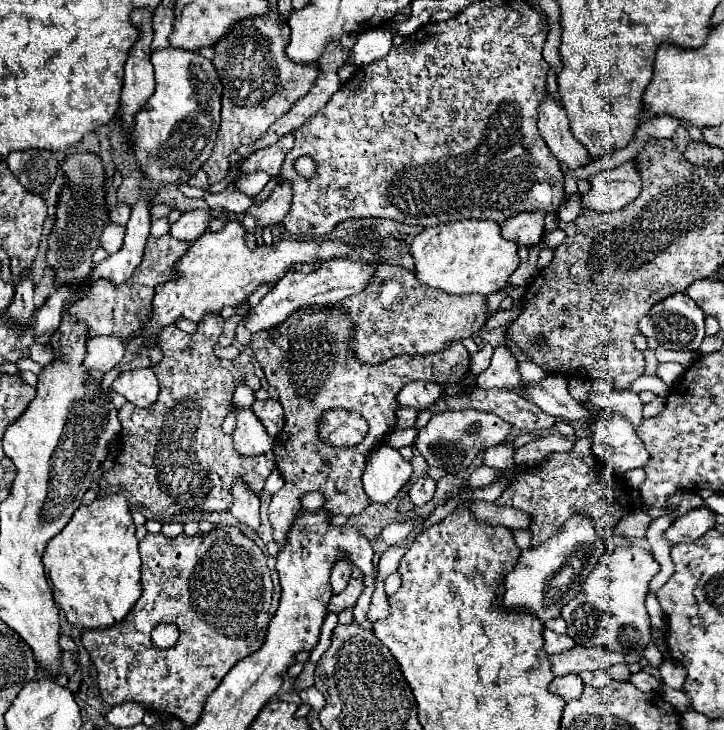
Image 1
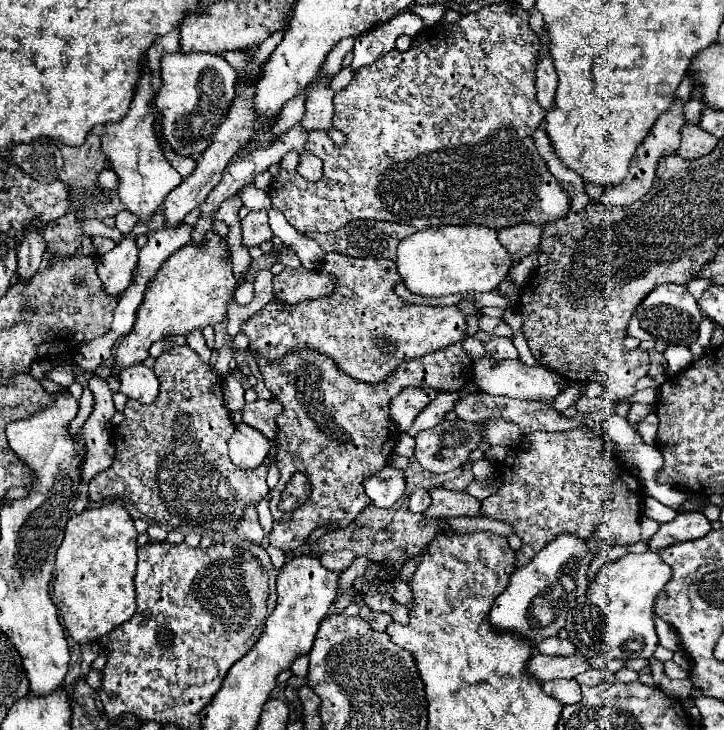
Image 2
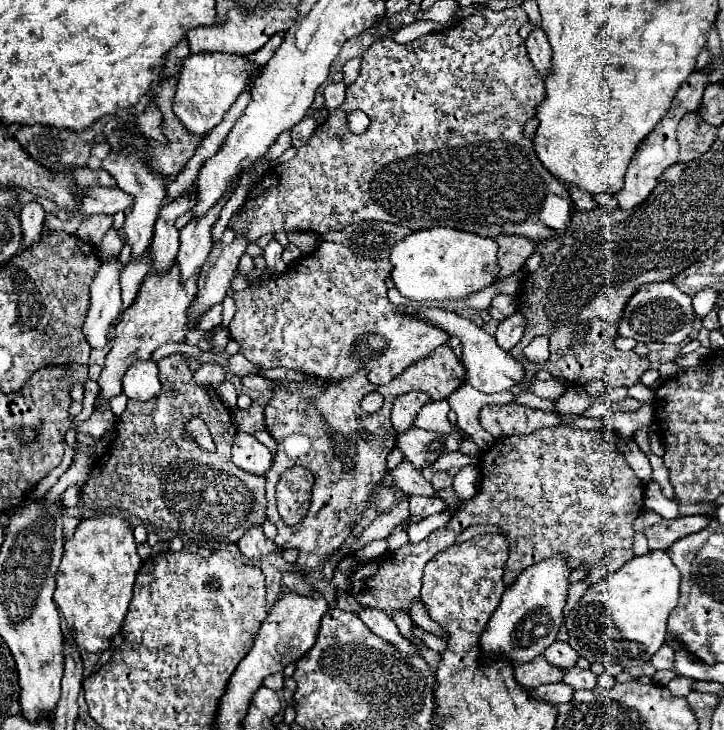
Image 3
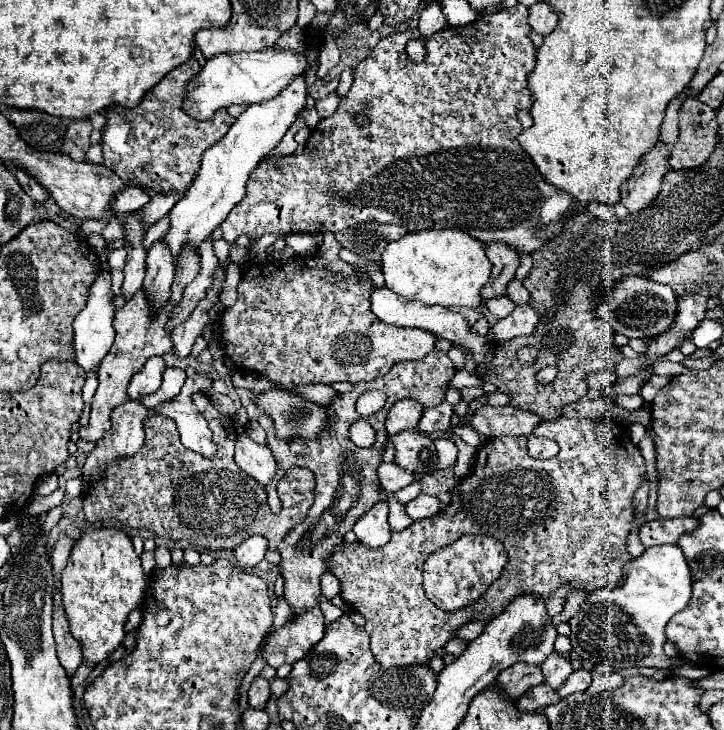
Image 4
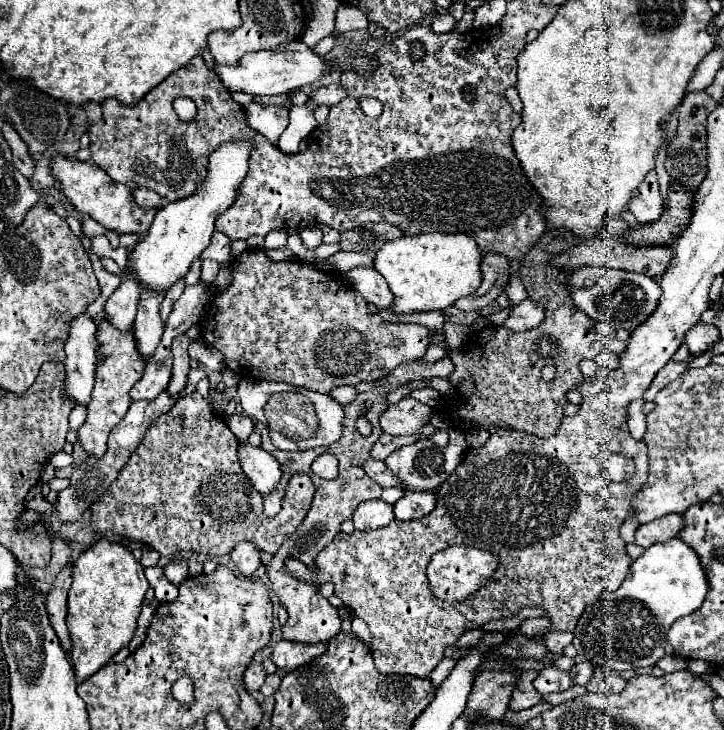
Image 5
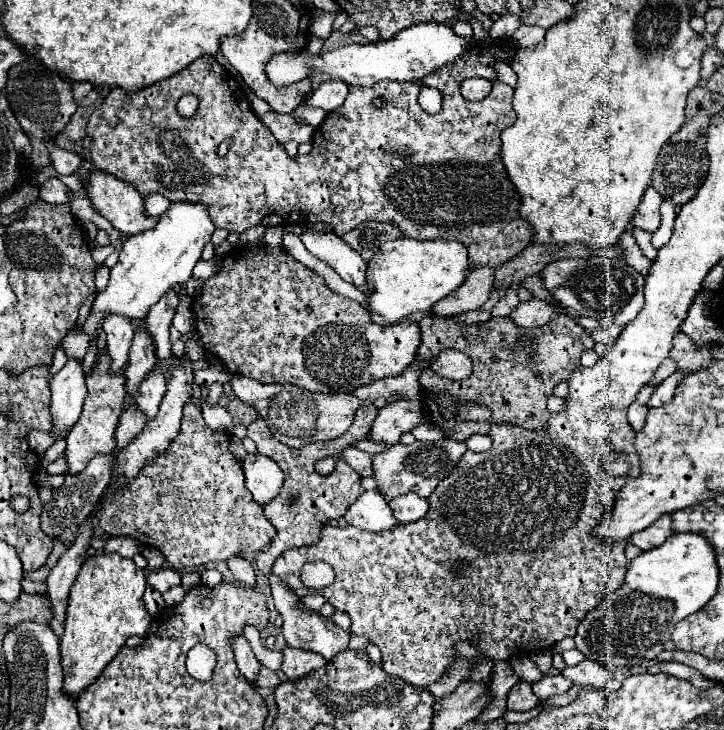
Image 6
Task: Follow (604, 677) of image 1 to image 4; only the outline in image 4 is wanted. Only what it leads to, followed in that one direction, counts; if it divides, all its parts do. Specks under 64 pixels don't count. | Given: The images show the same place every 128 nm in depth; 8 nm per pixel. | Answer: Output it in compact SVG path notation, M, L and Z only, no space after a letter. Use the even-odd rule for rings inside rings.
M580 668L580 670L574 670L568 676L568 680L564 682L562 688L558 688L558 692L560 692L562 698L566 698L566 696L570 696L570 694L574 694L578 690L588 690L590 684L592 684L592 674L588 670L584 670L584 668Z

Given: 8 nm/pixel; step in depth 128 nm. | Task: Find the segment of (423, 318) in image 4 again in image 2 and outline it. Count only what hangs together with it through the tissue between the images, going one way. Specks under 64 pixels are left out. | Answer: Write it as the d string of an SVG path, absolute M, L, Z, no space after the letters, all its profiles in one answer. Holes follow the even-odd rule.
M488 356L474 362L474 376L482 392L488 392L494 396L530 400L530 402L550 402L562 392L562 386L564 386L564 378L544 366L526 366L520 360L508 360L508 362L494 364L492 360L488 360Z

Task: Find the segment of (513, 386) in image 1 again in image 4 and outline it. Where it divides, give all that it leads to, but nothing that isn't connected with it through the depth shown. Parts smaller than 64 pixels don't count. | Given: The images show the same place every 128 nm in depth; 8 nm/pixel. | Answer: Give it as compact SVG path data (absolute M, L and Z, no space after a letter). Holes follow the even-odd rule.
M516 306L512 314L498 320L490 328L490 338L494 342L506 342L506 340L512 340L516 336L528 336L528 334L534 334L536 324L538 324L538 314L534 308Z

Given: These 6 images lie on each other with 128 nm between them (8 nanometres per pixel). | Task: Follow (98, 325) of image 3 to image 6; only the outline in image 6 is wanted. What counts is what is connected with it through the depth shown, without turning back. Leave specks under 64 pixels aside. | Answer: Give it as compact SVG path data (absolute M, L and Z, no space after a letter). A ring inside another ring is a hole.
M70 358L66 366L52 378L50 390L52 390L52 414L54 414L52 434L60 434L76 424L88 394L82 360Z

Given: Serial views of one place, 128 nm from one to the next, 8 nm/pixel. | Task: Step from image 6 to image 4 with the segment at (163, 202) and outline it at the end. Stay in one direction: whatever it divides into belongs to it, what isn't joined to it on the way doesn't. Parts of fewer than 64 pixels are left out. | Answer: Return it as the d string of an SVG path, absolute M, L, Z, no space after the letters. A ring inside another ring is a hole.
M128 186L124 188L122 192L118 192L114 196L114 202L112 202L112 212L116 214L126 214L126 212L134 212L134 210L140 210L146 202L150 202L150 196L144 188L138 188L138 186Z

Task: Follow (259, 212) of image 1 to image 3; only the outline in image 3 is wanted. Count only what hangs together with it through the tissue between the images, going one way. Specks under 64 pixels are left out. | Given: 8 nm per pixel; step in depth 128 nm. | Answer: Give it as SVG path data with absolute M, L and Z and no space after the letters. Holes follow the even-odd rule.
M244 234L236 236L232 244L224 244L222 240L216 242L212 248L206 264L202 266L200 280L198 280L198 298L194 300L190 314L192 318L200 318L210 306L224 300L230 280L236 274L238 260L246 252L248 240Z

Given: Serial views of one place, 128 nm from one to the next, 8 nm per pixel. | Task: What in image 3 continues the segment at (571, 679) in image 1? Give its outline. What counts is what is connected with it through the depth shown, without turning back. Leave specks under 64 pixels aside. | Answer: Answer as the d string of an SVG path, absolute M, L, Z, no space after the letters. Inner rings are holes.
M558 682L558 684L548 684L548 686L540 686L536 690L530 692L534 698L542 698L546 702L552 702L552 704L562 704L562 702L568 702L572 700L574 696L574 690L564 684L564 682Z

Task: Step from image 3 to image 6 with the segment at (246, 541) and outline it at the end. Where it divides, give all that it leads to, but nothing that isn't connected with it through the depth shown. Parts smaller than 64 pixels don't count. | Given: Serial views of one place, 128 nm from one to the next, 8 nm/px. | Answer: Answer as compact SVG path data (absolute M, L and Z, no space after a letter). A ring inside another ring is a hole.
M234 556L234 558L228 560L228 568L232 570L236 582L240 582L246 588L254 588L256 576L254 576L254 568L248 560L244 560L242 556Z

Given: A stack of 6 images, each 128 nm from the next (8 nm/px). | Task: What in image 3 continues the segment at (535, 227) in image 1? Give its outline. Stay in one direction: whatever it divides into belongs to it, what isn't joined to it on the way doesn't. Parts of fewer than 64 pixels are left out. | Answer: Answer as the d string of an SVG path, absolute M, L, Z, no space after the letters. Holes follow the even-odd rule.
M516 234L514 236L496 236L494 240L498 244L498 260L500 260L498 280L518 272L536 248L534 240L528 240L524 236L516 236Z

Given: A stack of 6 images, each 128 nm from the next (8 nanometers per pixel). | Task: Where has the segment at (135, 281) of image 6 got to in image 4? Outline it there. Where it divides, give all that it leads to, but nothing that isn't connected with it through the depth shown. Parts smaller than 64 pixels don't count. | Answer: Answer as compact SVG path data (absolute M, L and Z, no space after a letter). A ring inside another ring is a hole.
M306 70L298 74L278 96L248 106L234 120L224 138L204 152L202 166L196 178L168 214L172 220L172 228L164 236L164 242L170 246L174 260L178 258L180 248L184 244L198 248L198 244L206 236L210 236L222 224L228 212L244 198L246 194L244 186L250 172L274 150L274 146L282 140L282 136L288 132L288 128L292 126L292 122L296 120L298 112L304 106L306 106Z

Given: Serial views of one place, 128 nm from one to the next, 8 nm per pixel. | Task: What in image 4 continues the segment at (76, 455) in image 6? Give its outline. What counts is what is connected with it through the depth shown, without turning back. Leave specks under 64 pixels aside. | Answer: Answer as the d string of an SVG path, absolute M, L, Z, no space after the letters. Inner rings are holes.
M140 290L136 292L136 296L132 296L114 316L114 330L116 330L116 340L110 348L110 352L104 356L102 364L98 366L98 390L94 394L92 400L92 412L90 412L90 424L88 428L80 430L80 438L88 440L88 442L98 442L100 436L110 428L110 414L118 404L124 404L128 400L126 388L128 388L128 380L134 376L134 372L138 372L144 362L150 356L164 356L168 352L172 352L174 342L170 338L170 332L166 330L166 322L170 320L170 312L176 304L168 302L162 310L158 310L156 314L152 312L152 308L148 306L148 298L146 292Z

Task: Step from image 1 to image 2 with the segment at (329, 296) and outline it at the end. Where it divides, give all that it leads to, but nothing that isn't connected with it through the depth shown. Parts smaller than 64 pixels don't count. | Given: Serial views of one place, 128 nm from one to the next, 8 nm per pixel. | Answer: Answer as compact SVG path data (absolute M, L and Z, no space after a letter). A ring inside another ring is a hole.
M284 268L274 278L274 298L284 306L330 296L334 292L334 288L336 288L336 278L328 276L320 270Z

